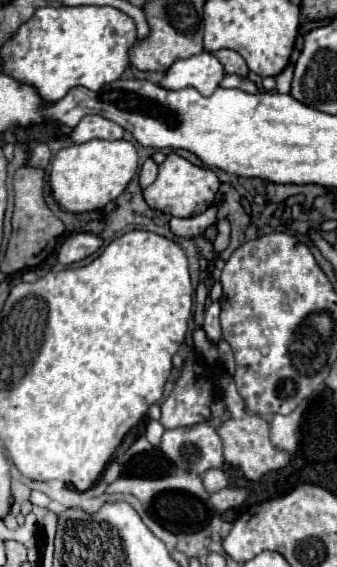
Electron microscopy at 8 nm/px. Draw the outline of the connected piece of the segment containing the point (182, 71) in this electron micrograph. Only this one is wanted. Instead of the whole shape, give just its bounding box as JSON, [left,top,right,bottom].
[159,51,225,97]

